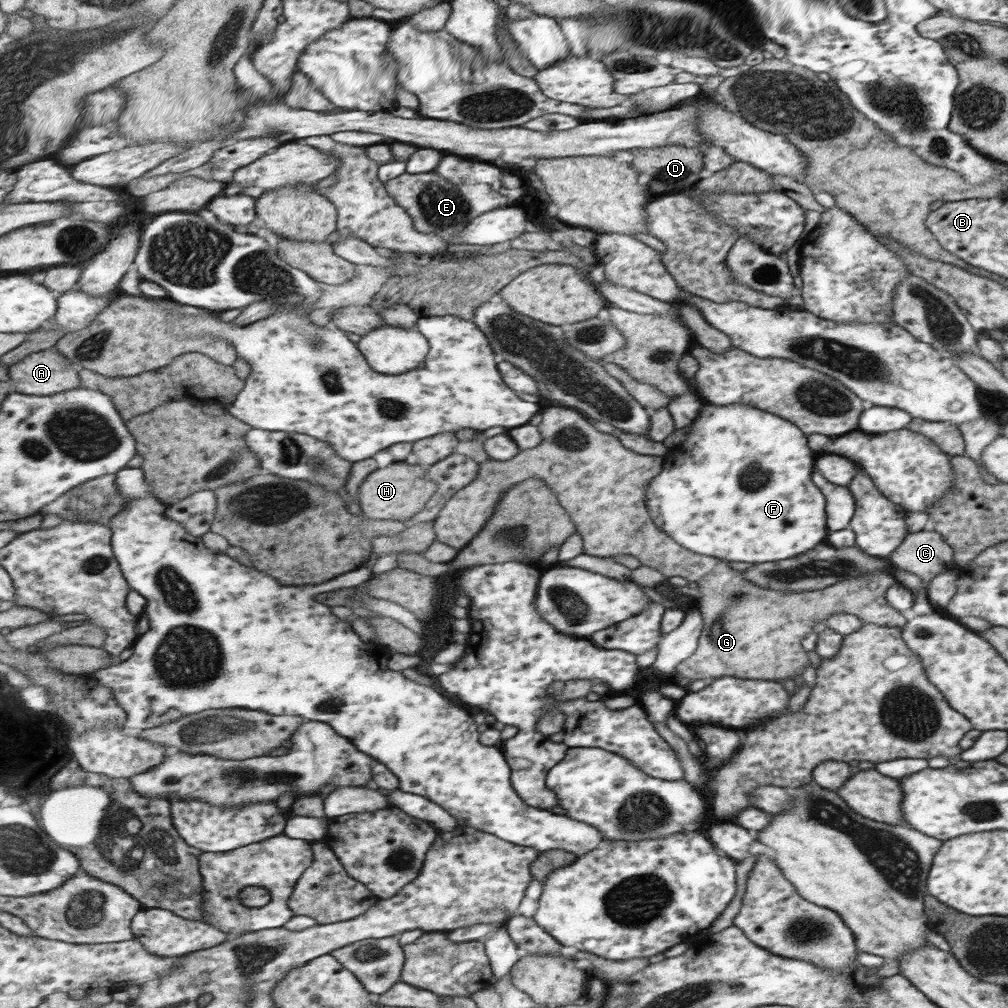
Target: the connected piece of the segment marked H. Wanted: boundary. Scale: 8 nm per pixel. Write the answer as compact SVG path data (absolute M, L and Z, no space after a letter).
M405 462L389 464L387 468L373 470L361 484L359 484L358 504L361 512L369 519L388 521L404 521L415 516L427 501L434 496L438 484L431 480L423 480L425 470L413 470Z

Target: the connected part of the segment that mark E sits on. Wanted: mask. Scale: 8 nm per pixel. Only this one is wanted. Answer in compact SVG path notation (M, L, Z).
M434 172L419 174L403 173L395 180L385 182L386 190L400 207L406 210L414 229L423 234L437 234L446 244L459 238L461 230L477 216L505 207L505 198L488 184L451 184Z

